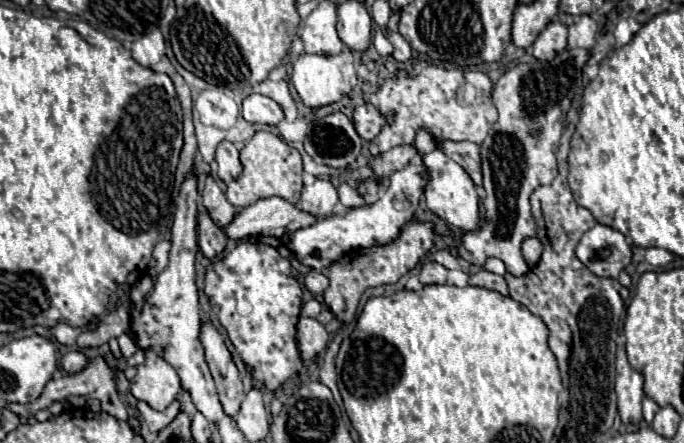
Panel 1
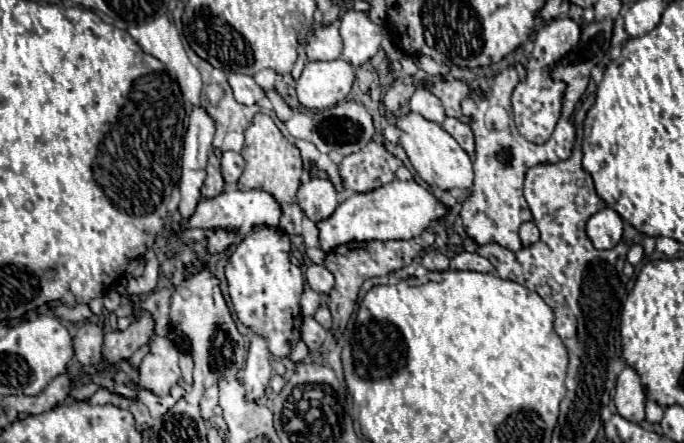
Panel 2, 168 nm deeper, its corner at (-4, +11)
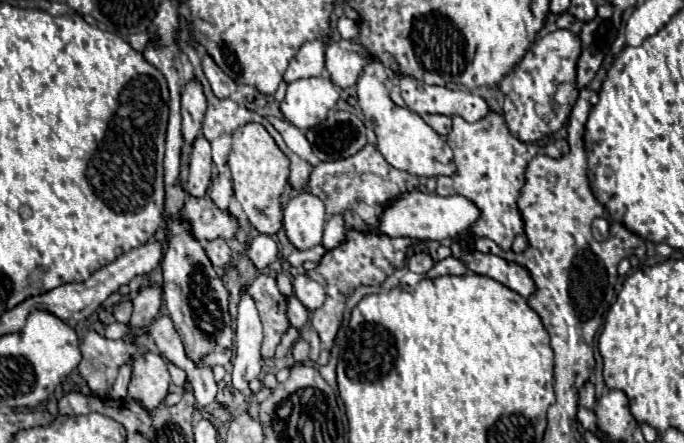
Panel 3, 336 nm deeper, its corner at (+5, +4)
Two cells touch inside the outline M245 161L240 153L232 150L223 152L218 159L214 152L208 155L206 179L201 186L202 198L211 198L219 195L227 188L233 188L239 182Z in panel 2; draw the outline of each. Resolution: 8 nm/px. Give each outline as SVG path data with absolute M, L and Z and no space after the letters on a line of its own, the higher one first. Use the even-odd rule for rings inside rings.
M232 150L223 152L223 156L220 158L220 166L226 187L235 187L245 167L245 161L241 154Z
M210 152L206 166L206 179L201 186L202 198L215 197L225 189L226 183L222 176L220 159L215 156L214 152Z

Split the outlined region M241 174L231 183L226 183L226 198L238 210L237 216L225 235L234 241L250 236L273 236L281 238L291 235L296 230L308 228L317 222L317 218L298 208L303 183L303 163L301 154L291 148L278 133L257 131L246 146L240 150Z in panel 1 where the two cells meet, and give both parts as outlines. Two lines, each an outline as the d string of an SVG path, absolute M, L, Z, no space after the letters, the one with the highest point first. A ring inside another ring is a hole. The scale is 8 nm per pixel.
M257 131L246 146L240 150L241 174L231 183L226 183L226 198L238 211L255 204L257 200L278 196L298 205L303 183L303 163L301 154L296 148L291 148L283 141L278 133L268 131Z
M272 196L257 200L245 210L238 211L224 231L234 241L242 241L250 236L273 236L280 239L301 228L308 228L315 222L317 218L313 214L278 196Z

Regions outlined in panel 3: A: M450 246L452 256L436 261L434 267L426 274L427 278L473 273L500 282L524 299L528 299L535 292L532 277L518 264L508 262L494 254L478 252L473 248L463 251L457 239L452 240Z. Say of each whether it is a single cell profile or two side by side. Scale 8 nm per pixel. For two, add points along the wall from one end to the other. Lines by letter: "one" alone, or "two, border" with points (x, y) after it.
A: two, border (452, 255), (460, 259), (471, 272)

